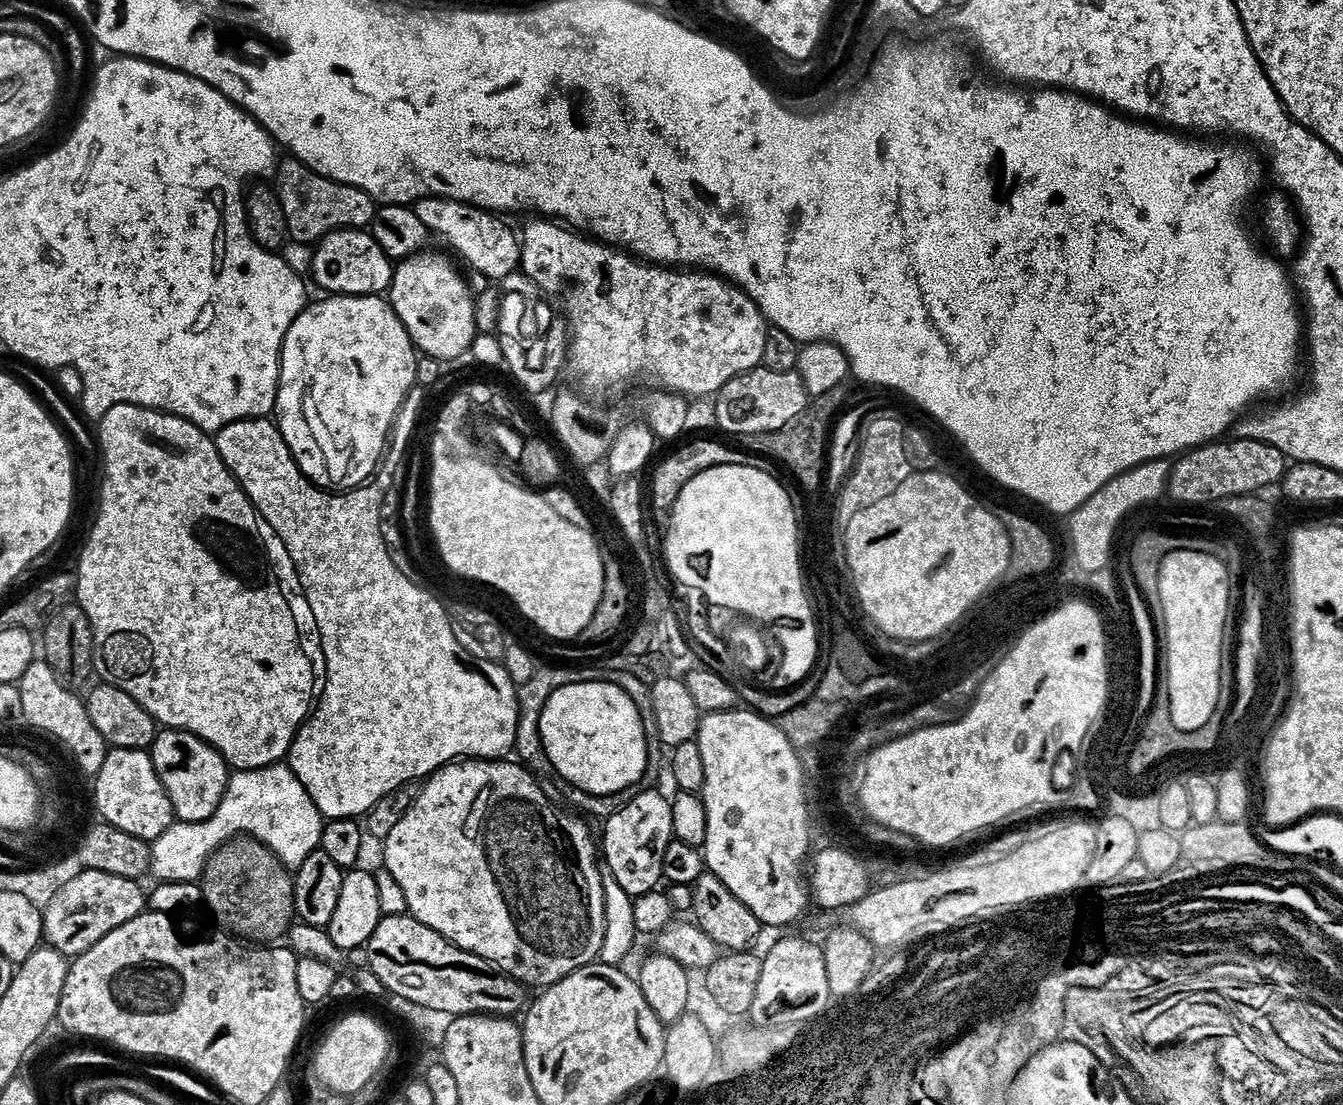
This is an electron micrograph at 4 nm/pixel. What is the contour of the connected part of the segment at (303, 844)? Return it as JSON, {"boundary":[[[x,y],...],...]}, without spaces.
{"boundary":[[[287,763],[272,764],[268,768],[259,768],[249,772],[237,771],[229,779],[228,788],[224,791],[222,802],[216,813],[208,820],[197,824],[183,822],[173,823],[159,838],[150,844],[150,872],[156,875],[160,882],[196,882],[203,877],[204,866],[208,859],[229,840],[236,837],[251,838],[259,844],[264,844],[280,860],[281,864],[289,869],[299,869],[304,859],[311,852],[317,851],[320,846],[320,835],[326,821],[316,807],[312,799],[308,797],[308,791],[302,786],[300,779],[294,775]]]}

